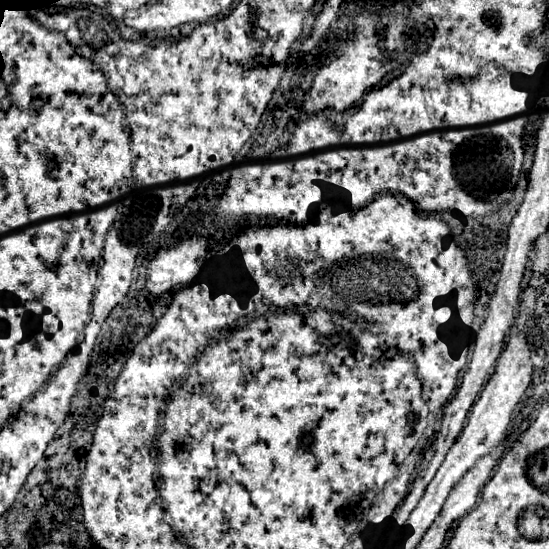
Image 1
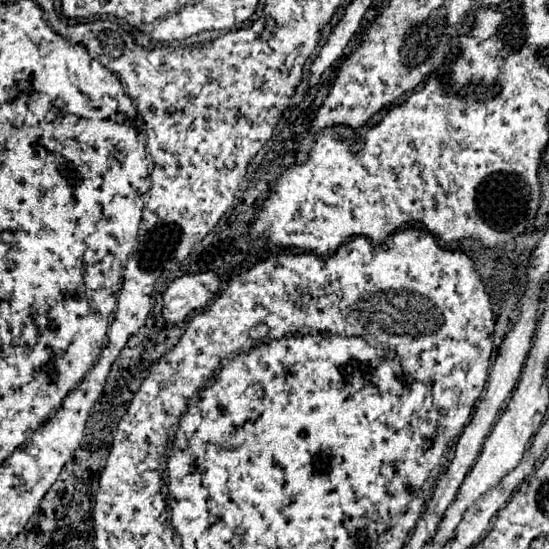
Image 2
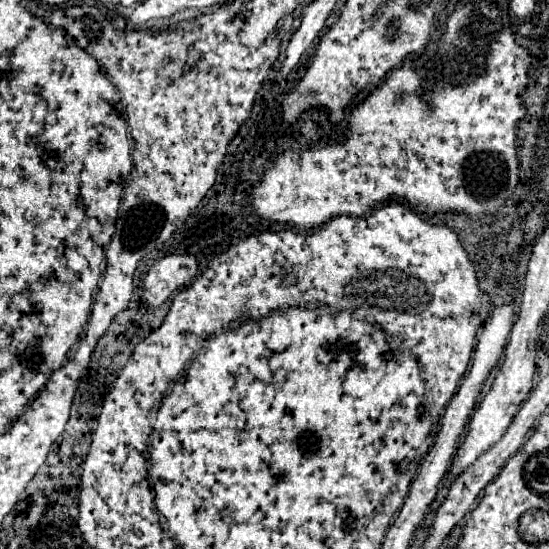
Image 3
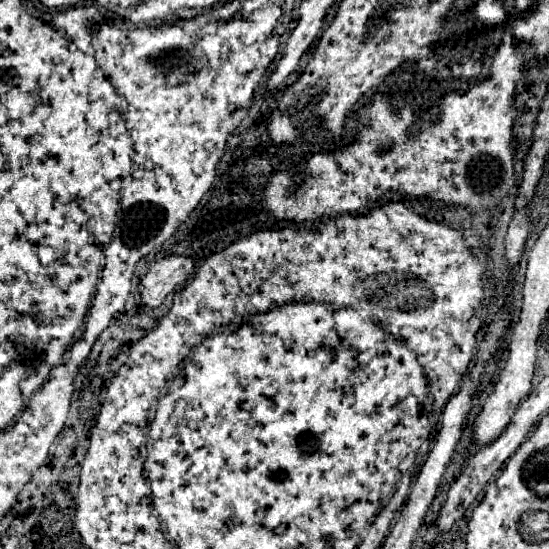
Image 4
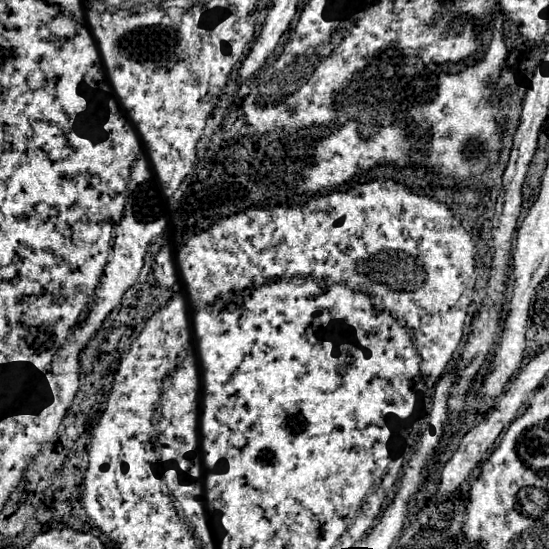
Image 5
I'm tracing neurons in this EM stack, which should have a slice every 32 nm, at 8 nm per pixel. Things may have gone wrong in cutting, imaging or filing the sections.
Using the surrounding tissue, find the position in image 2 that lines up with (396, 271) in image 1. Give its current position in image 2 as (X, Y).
(414, 304)

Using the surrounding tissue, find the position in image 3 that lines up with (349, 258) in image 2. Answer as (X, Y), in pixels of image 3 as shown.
(332, 236)

